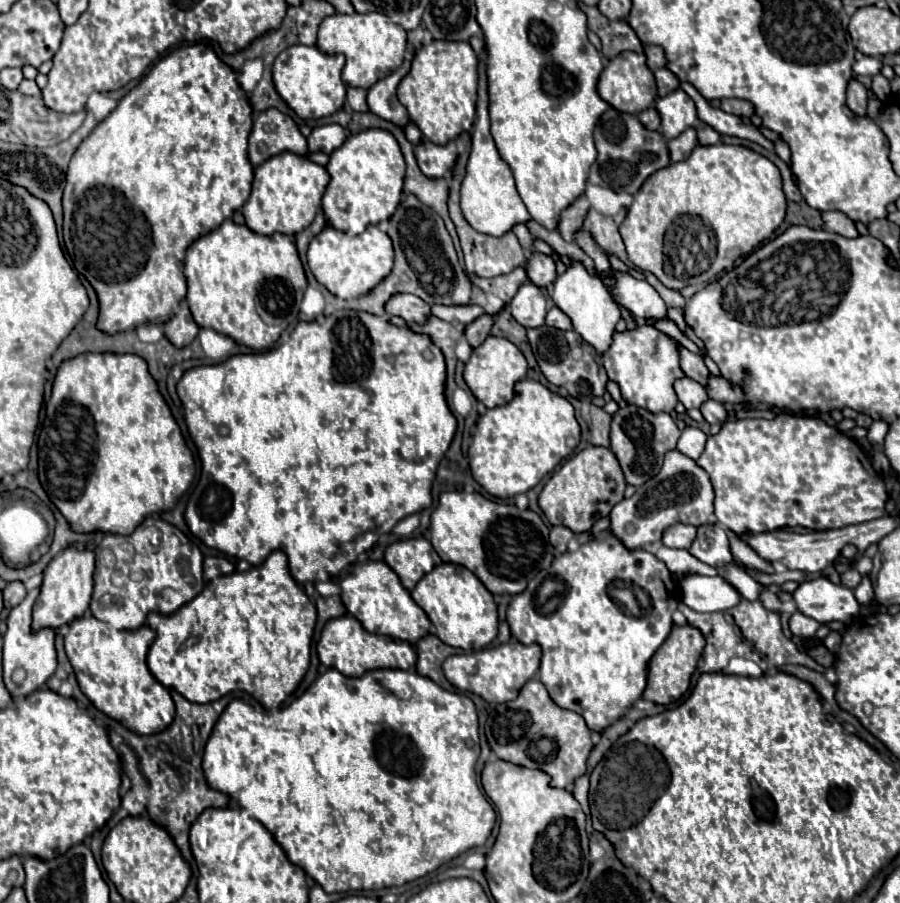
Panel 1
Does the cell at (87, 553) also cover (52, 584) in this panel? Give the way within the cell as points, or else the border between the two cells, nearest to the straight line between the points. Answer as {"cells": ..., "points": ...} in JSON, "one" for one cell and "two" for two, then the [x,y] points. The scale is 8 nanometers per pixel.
{"cells":"one","points":[[68,569]]}

